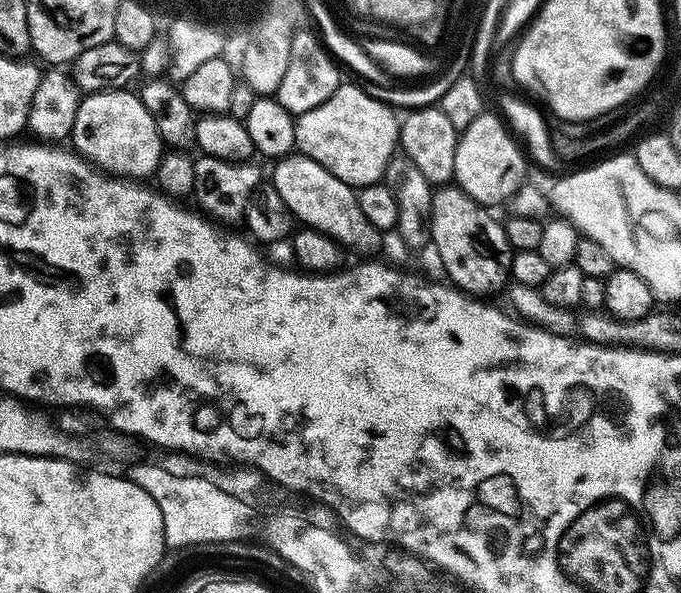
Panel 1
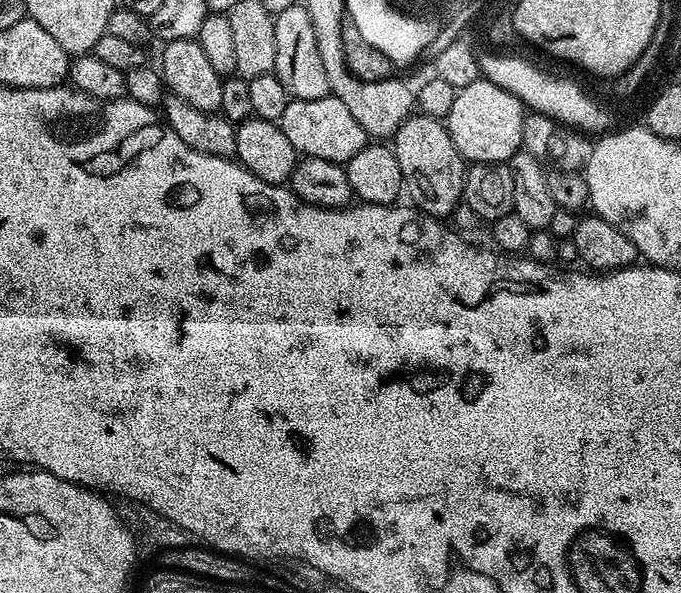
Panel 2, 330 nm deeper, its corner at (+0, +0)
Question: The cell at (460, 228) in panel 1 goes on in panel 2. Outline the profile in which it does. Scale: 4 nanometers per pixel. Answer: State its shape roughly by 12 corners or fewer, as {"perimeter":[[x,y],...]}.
{"perimeter":[[413,114],[391,147],[411,203],[451,217],[466,161],[444,120]]}

